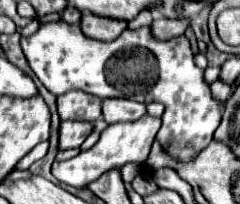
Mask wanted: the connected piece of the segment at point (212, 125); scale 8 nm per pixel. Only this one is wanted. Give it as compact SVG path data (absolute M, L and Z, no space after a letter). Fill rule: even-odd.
M60 20L42 24L36 34L22 38L20 46L34 74L54 96L62 96L70 90L84 90L96 92L94 96L98 98L130 98L144 104L162 102L166 108L164 126L156 138L162 148L178 160L192 160L204 146L208 146L220 124L224 102L218 102L212 96L210 84L204 80L204 70L194 64L194 54L186 36L156 40L152 38L152 30L142 26L136 30L124 30L112 42L100 42L84 36L80 26ZM116 54L118 78L110 66Z

